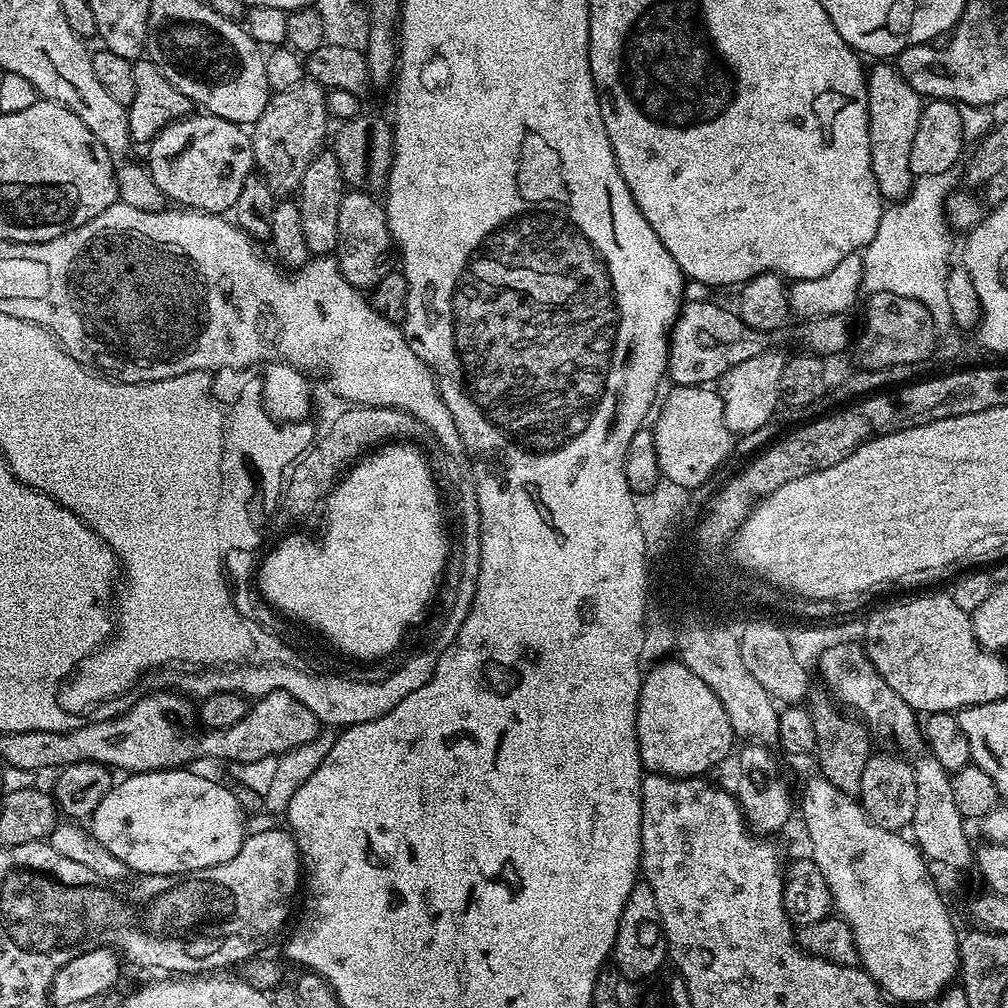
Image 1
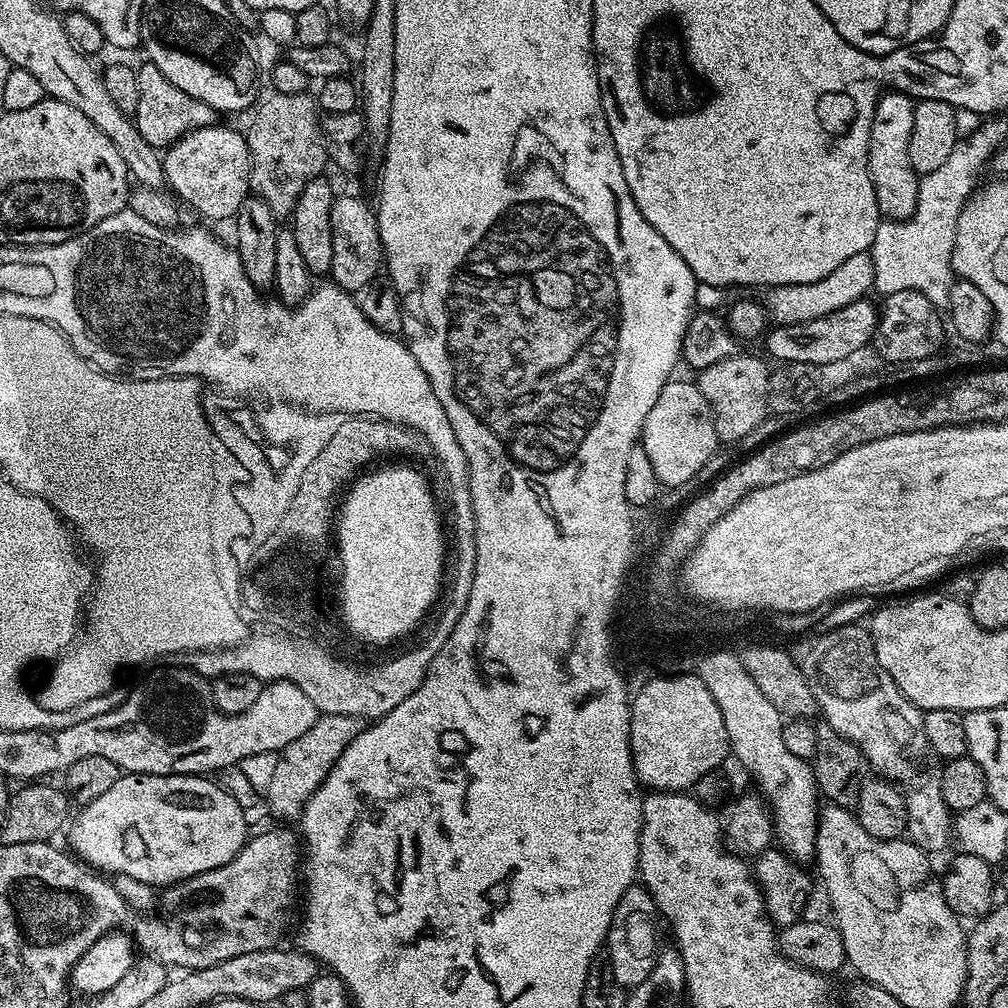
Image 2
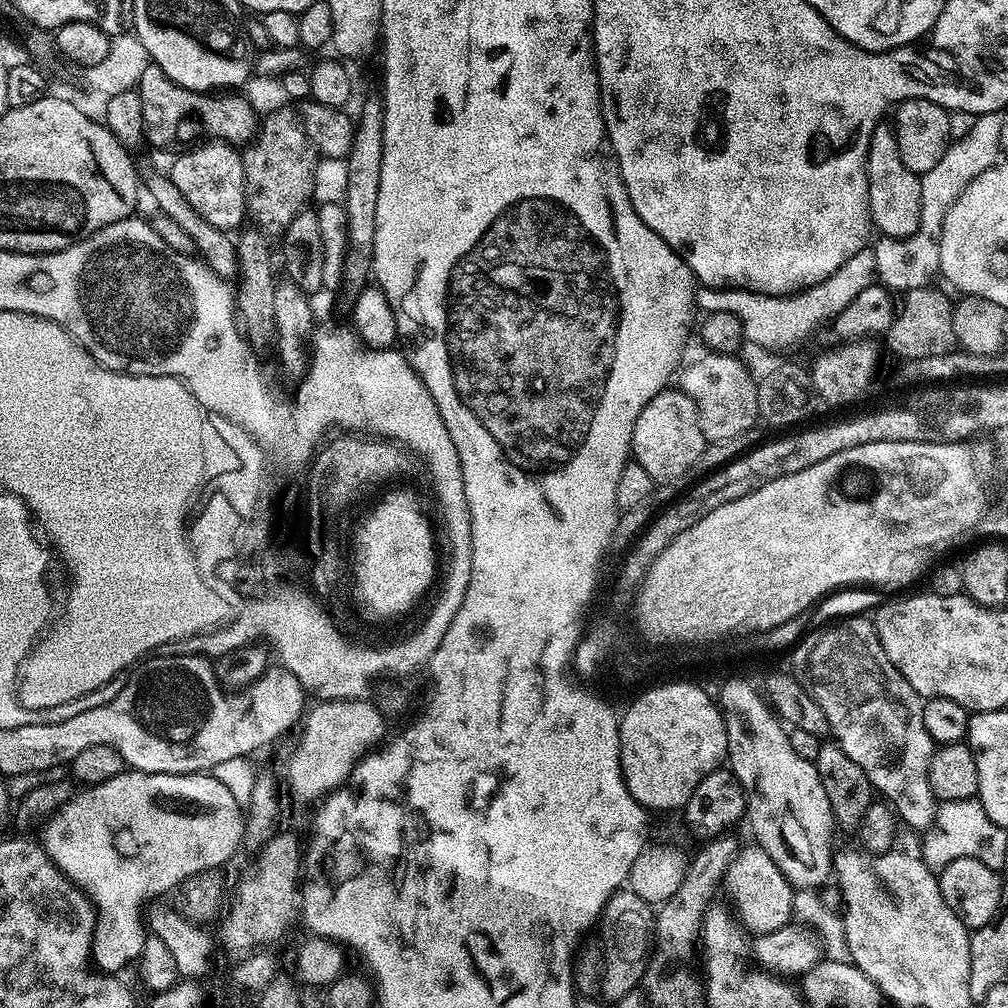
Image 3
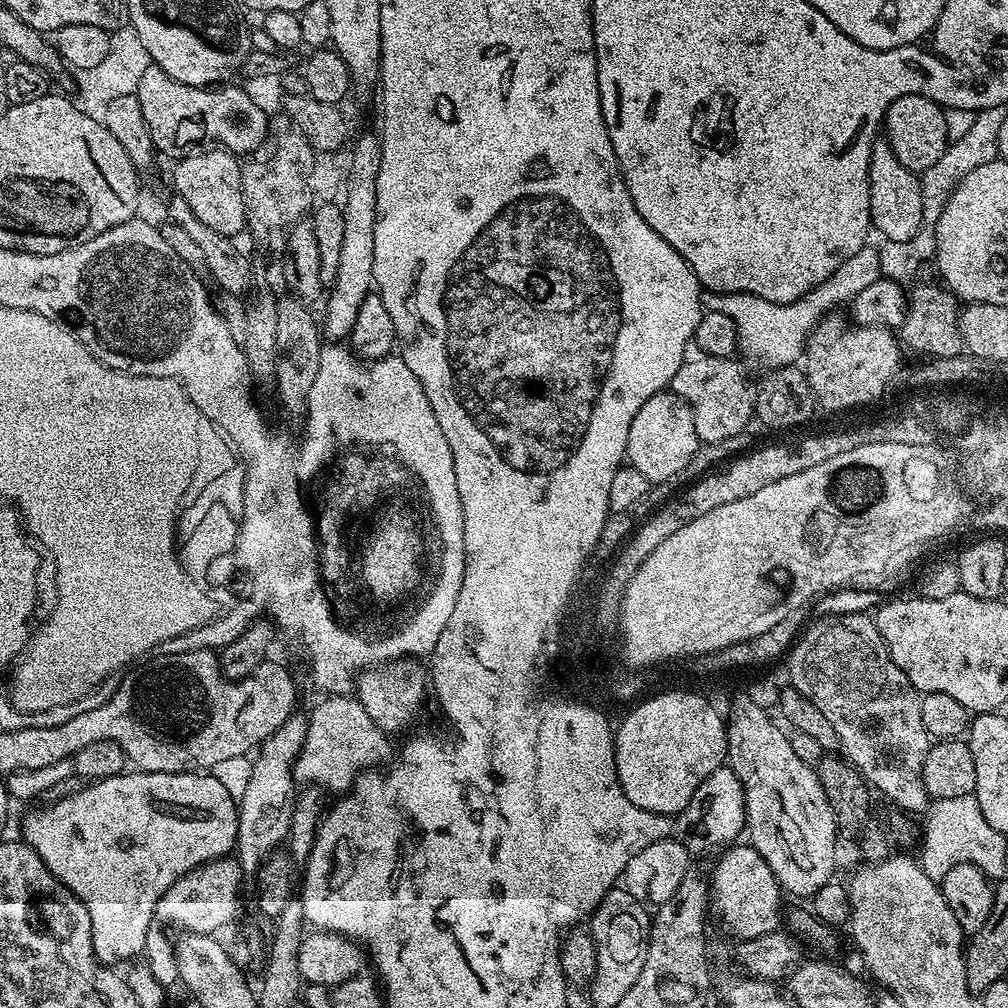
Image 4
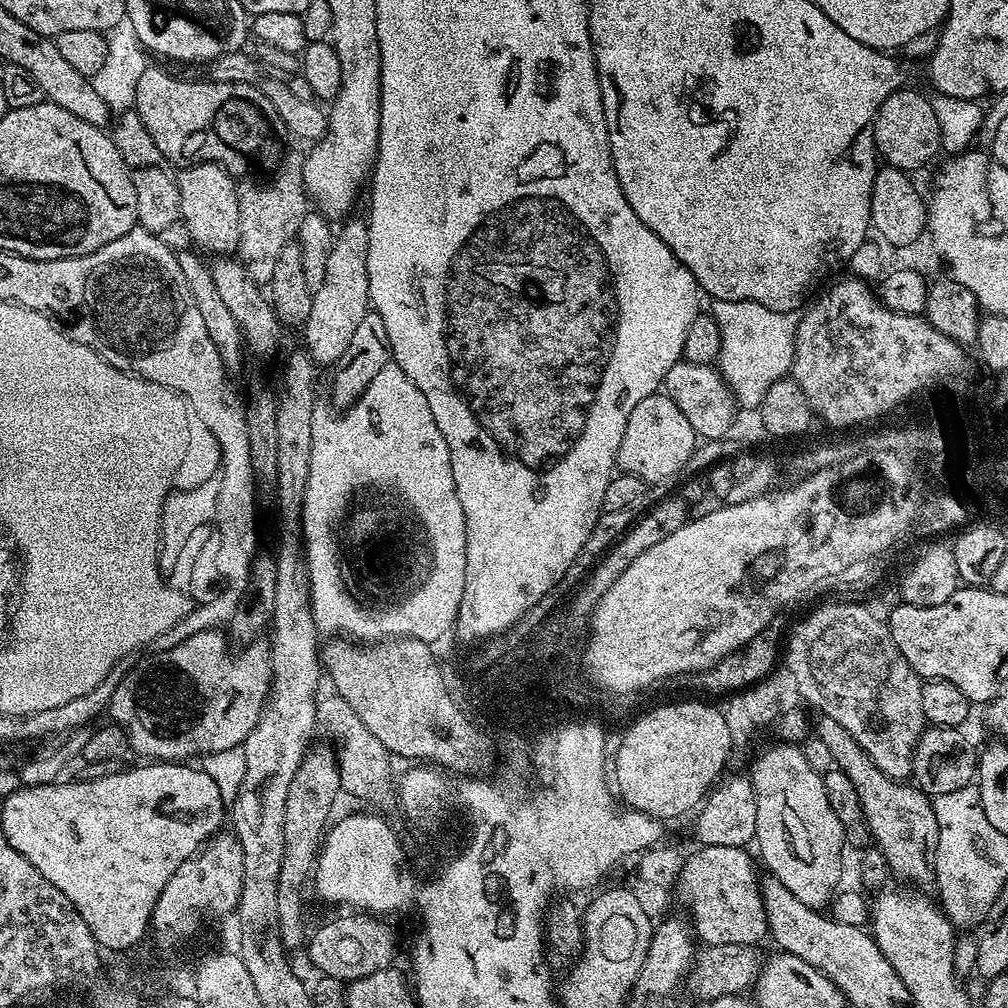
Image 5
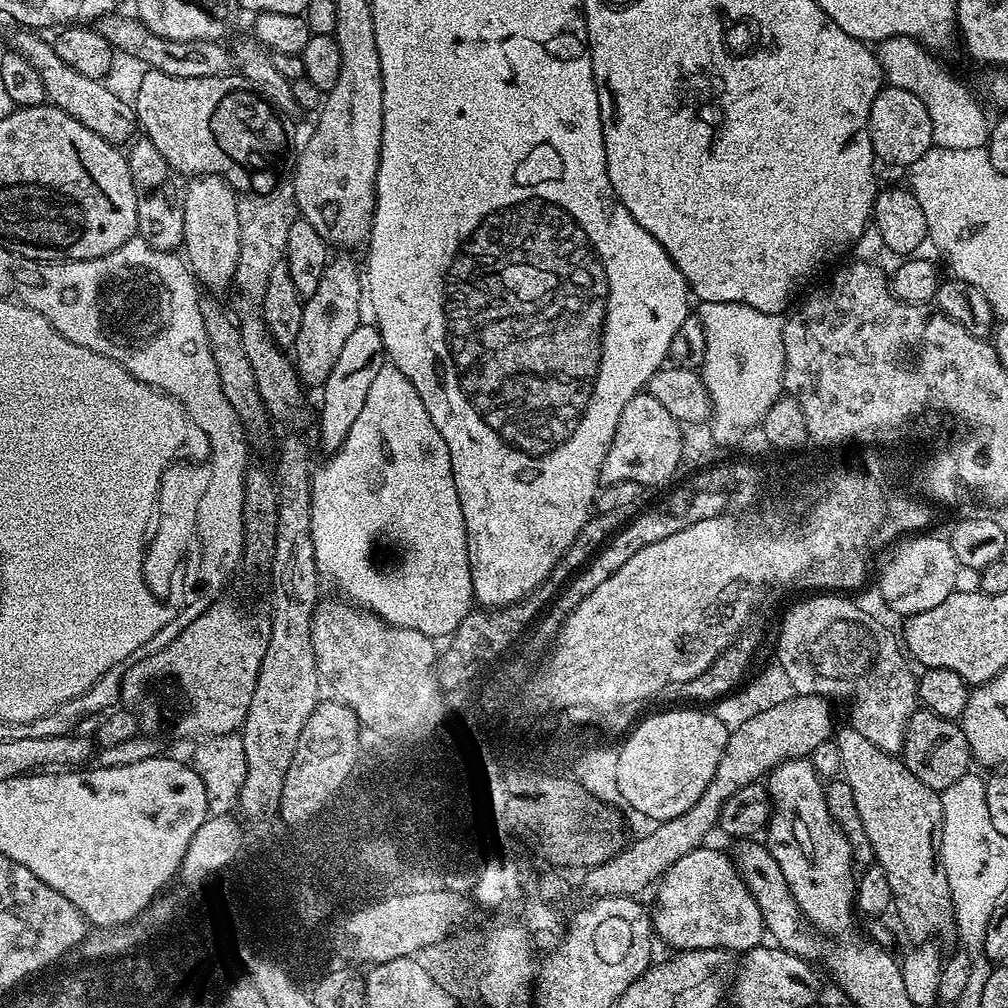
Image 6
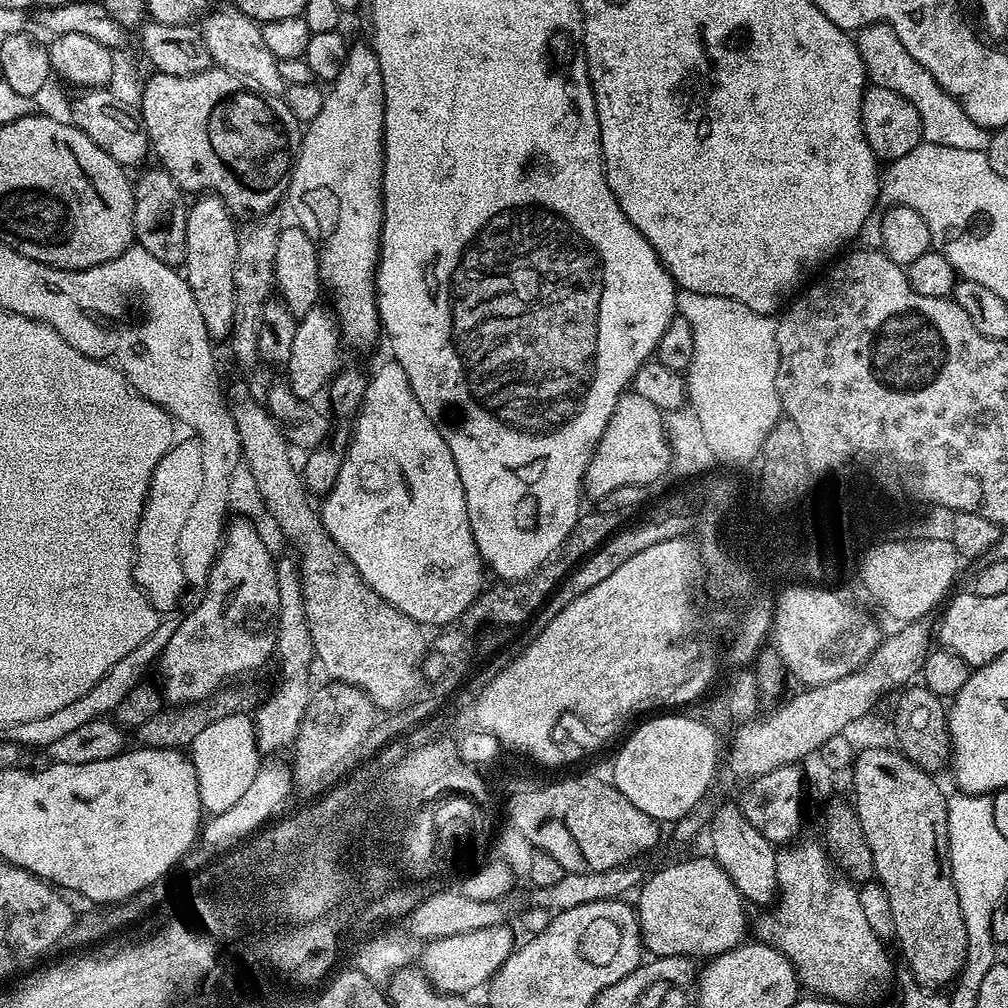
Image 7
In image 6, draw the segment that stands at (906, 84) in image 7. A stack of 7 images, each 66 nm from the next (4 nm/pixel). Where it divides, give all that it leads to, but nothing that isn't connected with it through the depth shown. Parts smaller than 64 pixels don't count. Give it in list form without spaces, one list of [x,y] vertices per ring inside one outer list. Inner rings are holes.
[[[892,36],[875,49],[885,81],[898,90],[914,94],[926,106],[933,130],[933,145],[946,150],[974,150],[988,142],[990,119],[979,102],[935,60],[920,41],[909,36]]]

